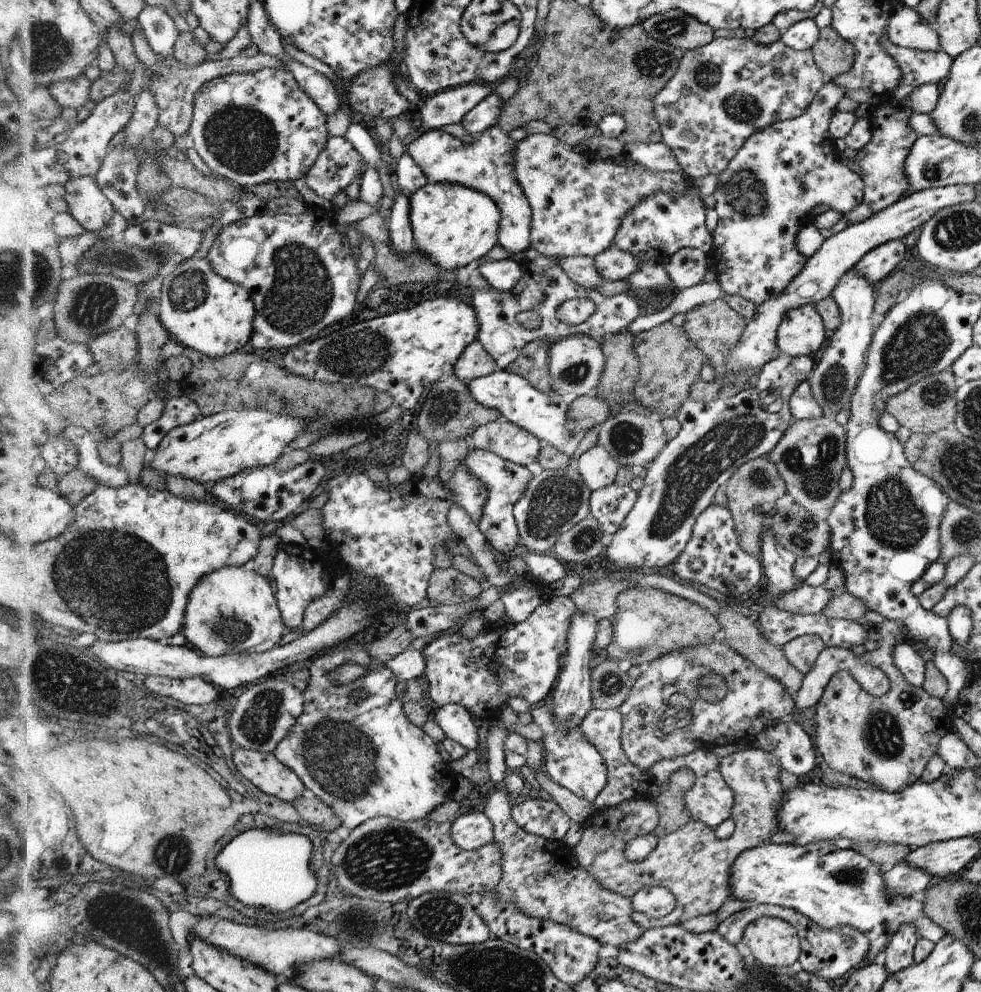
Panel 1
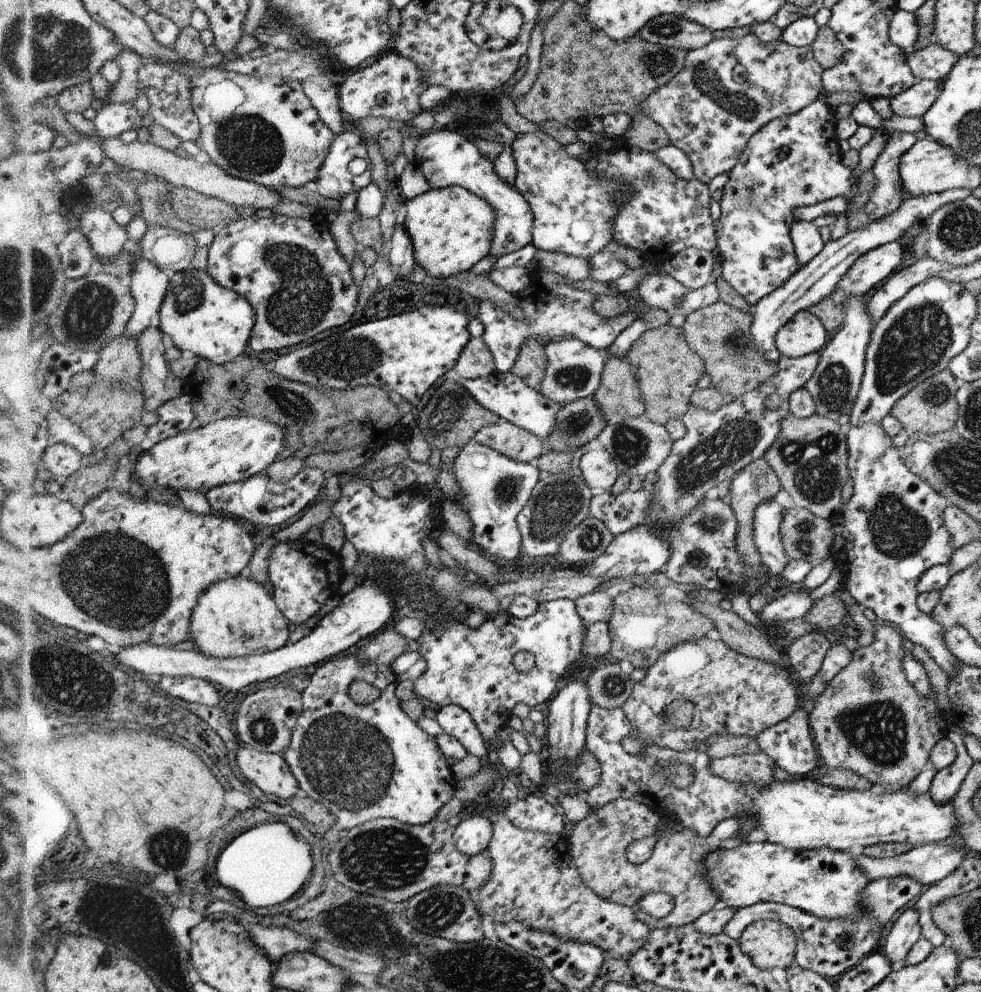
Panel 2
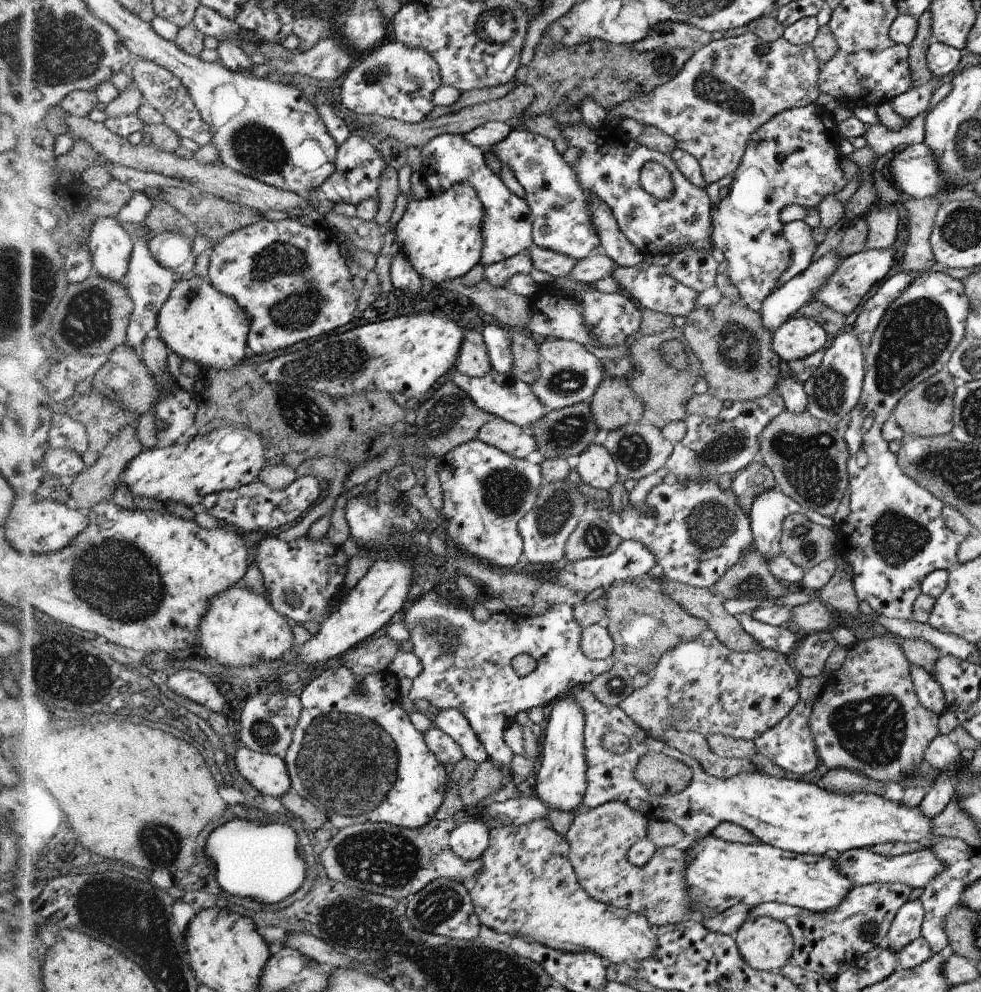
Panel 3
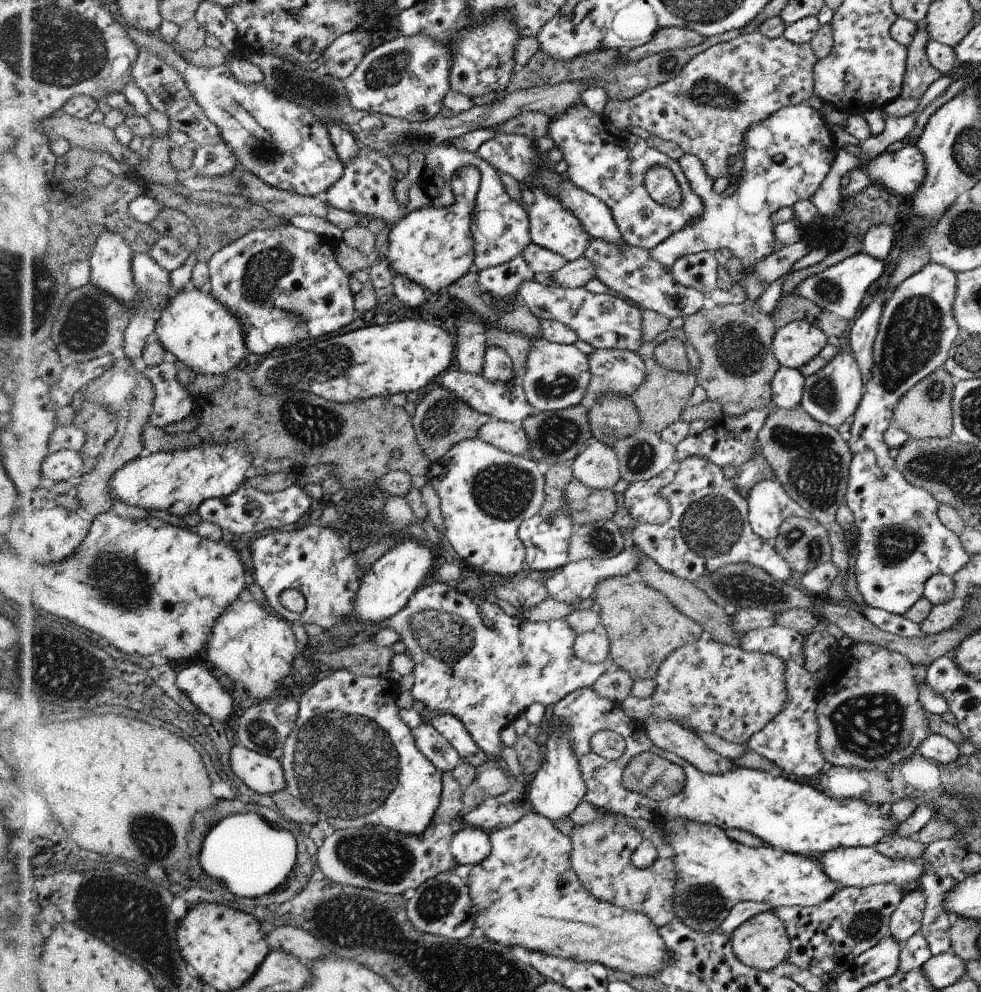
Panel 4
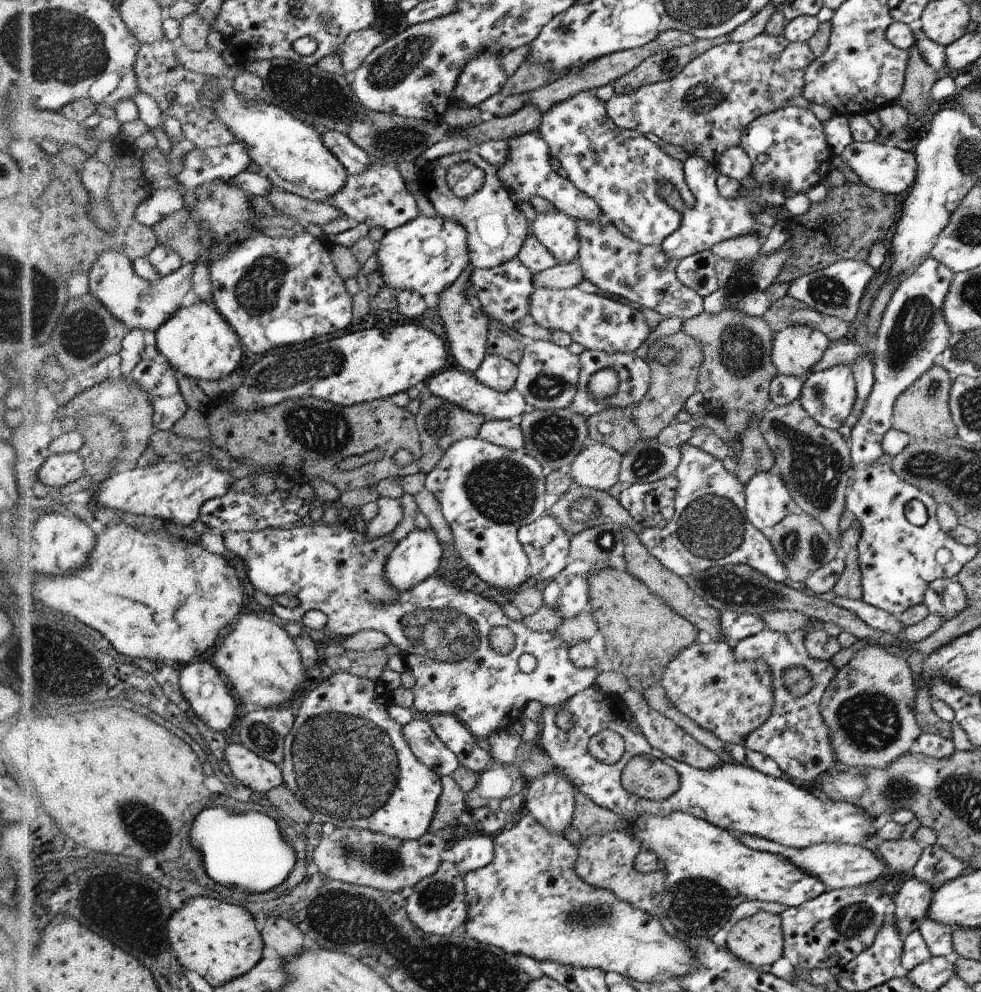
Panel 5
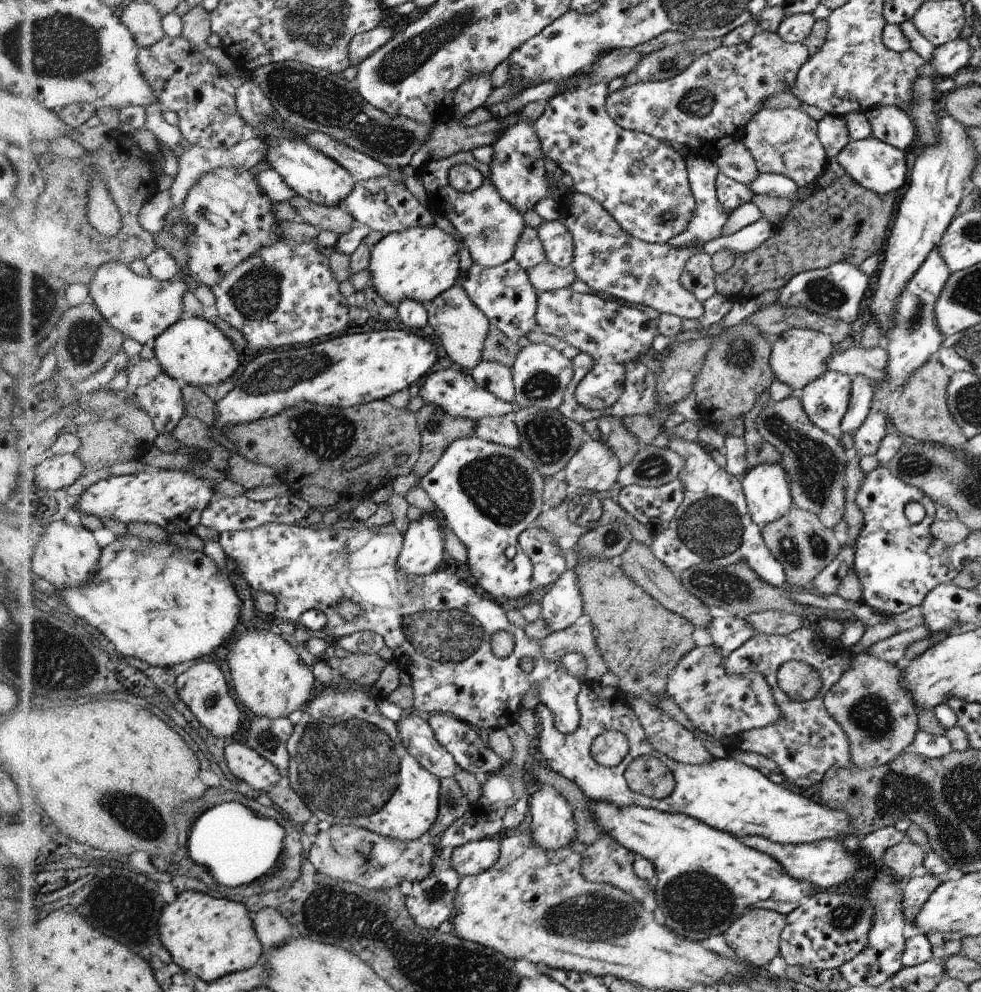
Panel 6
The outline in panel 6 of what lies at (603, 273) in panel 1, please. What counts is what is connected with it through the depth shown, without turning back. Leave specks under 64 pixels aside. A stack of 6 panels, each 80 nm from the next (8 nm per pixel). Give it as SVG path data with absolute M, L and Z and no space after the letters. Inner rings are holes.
M540 261L536 266L525 269L531 286L539 294L554 289L566 288L576 279L573 267L555 267L550 261Z

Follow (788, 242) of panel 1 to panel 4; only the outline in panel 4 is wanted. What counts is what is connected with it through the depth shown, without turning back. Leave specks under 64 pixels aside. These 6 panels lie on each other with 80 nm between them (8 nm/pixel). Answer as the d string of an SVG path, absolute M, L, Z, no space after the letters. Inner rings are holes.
M804 102L782 107L760 123L752 124L744 138L742 155L745 160L743 178L724 195L715 192L715 178L707 174L697 156L685 153L679 158L682 173L690 180L694 193L706 200L706 208L687 227L660 242L656 250L650 250L650 254L656 262L671 267L683 256L702 251L714 253L728 248L732 257L739 258L745 267L739 281L746 288L746 305L757 308L757 298L766 286L753 275L753 266L756 261L780 248L773 235L776 224L771 216L784 206L792 208L798 200L812 199L812 194L818 190L834 162L836 144L824 119Z

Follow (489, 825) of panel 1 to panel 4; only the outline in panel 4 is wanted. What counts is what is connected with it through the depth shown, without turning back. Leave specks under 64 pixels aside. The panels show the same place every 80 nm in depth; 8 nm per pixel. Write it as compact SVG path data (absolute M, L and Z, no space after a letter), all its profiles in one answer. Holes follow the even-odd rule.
M461 827L461 831L452 836L450 843L450 852L459 864L466 864L467 866L476 867L477 864L484 862L492 855L492 838L489 832L483 829L474 827Z

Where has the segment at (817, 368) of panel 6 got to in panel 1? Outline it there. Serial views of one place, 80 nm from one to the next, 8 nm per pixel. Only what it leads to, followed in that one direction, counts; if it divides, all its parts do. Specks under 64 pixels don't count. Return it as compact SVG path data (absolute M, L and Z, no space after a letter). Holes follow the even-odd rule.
M812 305L788 311L779 322L776 344L781 354L791 357L816 354L827 340L822 316Z

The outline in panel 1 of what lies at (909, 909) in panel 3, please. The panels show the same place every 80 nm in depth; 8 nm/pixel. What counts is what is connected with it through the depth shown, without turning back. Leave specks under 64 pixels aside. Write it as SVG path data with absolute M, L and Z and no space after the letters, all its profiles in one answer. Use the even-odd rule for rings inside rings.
M903 924L892 936L890 943L884 948L880 961L886 967L888 975L894 975L914 964L913 951L920 935L914 924Z

